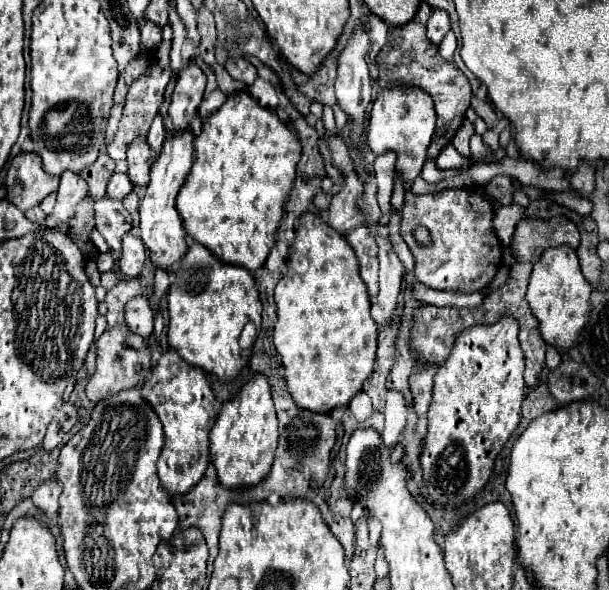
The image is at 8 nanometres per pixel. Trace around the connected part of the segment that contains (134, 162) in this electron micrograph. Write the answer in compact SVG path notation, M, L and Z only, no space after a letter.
M138 137L128 147L128 177L134 185L148 185L148 171L154 163L154 151L146 137Z

